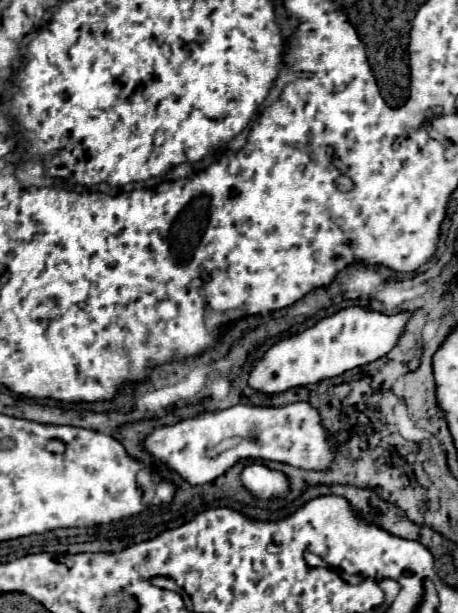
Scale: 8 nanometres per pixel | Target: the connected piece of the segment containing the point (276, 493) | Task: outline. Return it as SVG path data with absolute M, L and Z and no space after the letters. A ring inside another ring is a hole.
M250 463L240 471L240 483L256 497L272 499L284 497L290 491L288 479L282 471L270 469L264 463Z

